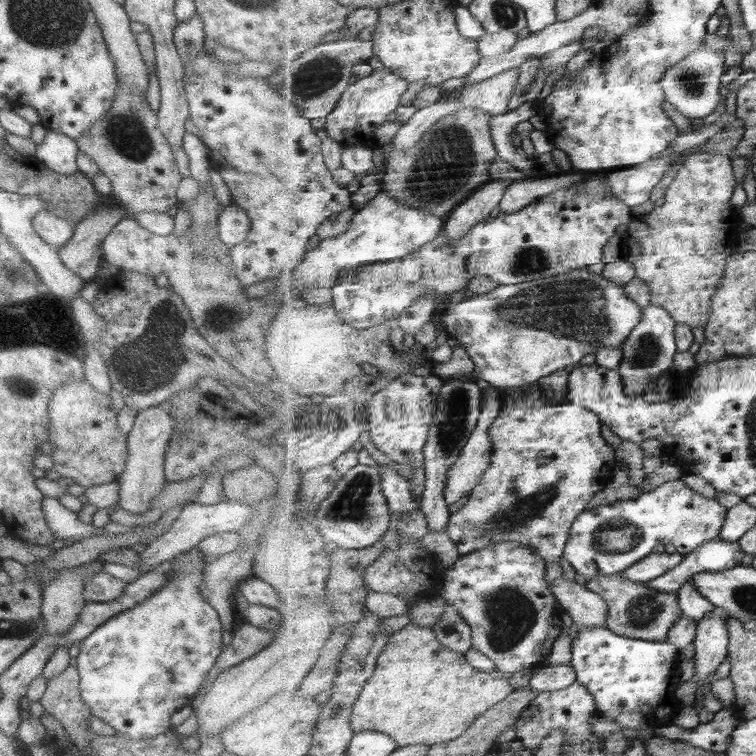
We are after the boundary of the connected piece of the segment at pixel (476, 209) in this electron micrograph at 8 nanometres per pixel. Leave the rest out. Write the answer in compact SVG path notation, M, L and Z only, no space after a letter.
M495 179L483 185L467 201L455 209L445 221L444 230L450 242L458 242L468 232L471 232L482 220L499 207L507 192L507 187L513 184L511 179Z

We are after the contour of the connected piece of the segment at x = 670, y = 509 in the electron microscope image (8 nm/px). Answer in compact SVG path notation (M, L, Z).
M675 479L652 491L640 492L636 499L599 505L582 512L570 530L564 557L586 580L622 574L646 556L657 544L673 544L677 552L687 555L705 542L719 538L727 520L728 508L717 499L707 498Z

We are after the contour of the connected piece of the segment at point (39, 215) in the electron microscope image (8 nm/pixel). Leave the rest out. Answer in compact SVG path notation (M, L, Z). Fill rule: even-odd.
M43 209L34 214L31 226L43 242L56 250L73 232L73 226L69 222L56 218L55 213Z

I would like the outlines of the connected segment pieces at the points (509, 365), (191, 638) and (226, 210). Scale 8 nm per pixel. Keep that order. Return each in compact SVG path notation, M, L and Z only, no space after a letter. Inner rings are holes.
M587 270L570 271L569 273L558 275L555 277L537 278L533 281L513 285L499 286L484 295L475 295L467 300L462 300L460 303L455 303L453 306L443 306L439 311L440 320L445 326L445 331L448 336L455 338L459 343L466 346L467 352L475 361L475 378L480 378L487 381L491 387L500 389L502 392L507 388L519 388L523 385L533 384L538 382L540 378L546 377L548 374L563 369L565 366L577 364L581 362L587 354L596 355L598 350L603 347L622 348L622 344L626 341L628 334L641 322L642 310L640 304L631 300L626 295L625 286L615 284L607 278L600 275L591 274Z
M192 547L171 562L172 572L165 586L160 586L143 602L113 615L77 644L79 654L75 658L75 667L80 679L78 690L81 700L91 715L111 726L117 735L128 736L131 740L149 740L172 728L169 716L190 704L217 656L225 648L221 642L223 630L219 616L203 600L198 589L205 564L203 553Z
M233 204L223 207L217 214L218 239L228 247L239 244L249 232L250 220L243 210Z

